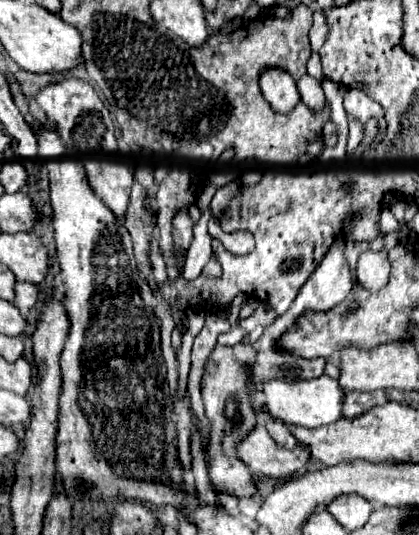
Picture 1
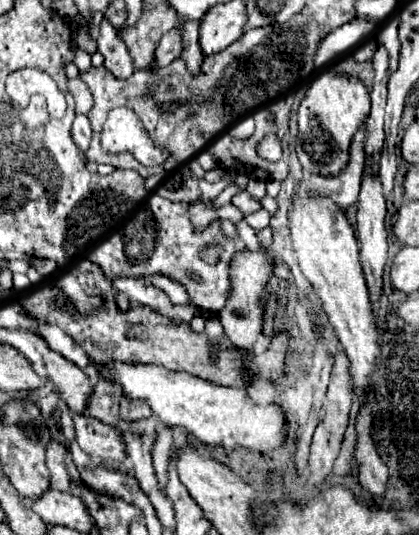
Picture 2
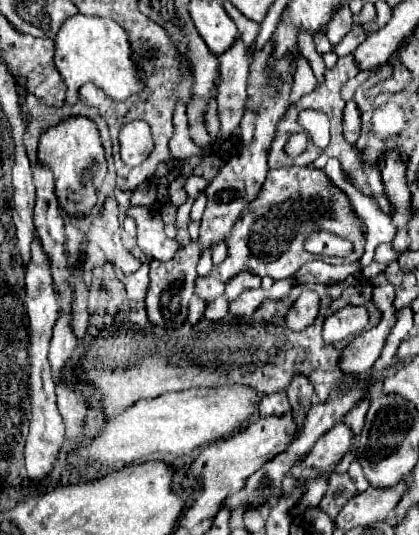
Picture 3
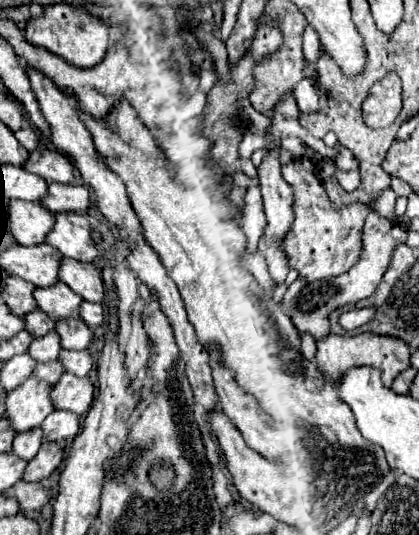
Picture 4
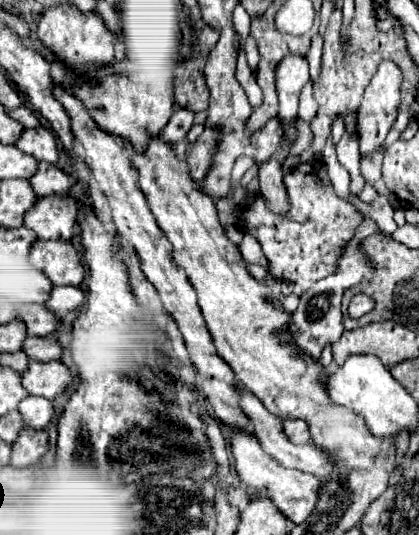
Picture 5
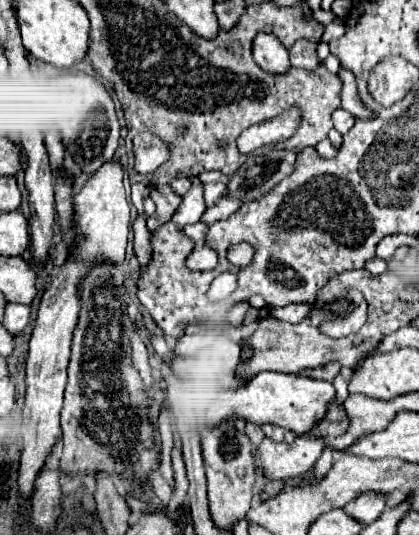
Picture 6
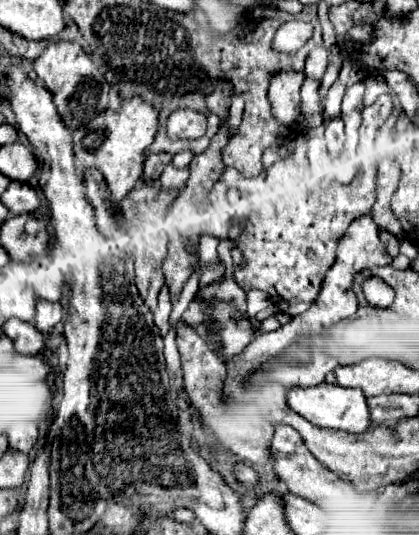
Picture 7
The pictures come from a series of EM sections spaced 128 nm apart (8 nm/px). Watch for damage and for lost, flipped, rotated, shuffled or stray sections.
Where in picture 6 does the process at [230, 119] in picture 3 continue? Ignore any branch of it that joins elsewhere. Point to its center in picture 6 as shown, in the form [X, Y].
[228, 13]

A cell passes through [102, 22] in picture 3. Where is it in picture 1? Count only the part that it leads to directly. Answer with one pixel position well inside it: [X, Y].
[43, 44]

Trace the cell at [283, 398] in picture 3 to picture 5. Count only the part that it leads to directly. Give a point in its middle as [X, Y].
[296, 430]

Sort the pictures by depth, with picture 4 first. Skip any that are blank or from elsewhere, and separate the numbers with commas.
4, 5, 7, 1, 6, 2, 3

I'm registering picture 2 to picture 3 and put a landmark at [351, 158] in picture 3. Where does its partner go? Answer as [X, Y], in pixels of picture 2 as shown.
[76, 171]

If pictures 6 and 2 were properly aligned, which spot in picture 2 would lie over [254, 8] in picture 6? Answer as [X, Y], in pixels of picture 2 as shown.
[170, 17]

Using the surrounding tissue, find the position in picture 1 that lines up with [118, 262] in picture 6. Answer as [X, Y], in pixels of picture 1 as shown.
[121, 240]

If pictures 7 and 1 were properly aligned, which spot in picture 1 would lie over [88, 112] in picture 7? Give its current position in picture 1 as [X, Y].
[91, 130]

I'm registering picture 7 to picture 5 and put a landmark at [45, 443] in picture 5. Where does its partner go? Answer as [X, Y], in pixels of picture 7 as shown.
[41, 465]

